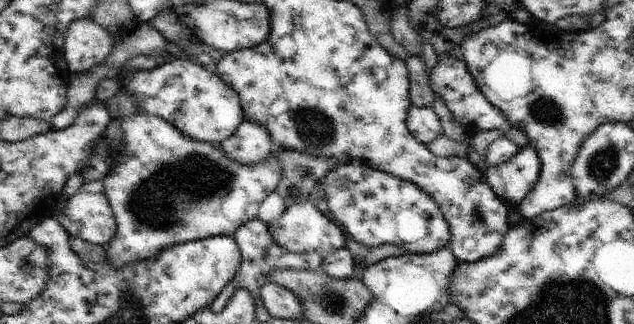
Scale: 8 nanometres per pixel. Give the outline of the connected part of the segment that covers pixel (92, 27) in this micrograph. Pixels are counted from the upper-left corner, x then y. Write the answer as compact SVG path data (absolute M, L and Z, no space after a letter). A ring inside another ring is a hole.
M84 17L74 20L65 37L65 58L70 73L90 71L104 61L117 39L105 32L91 19Z

